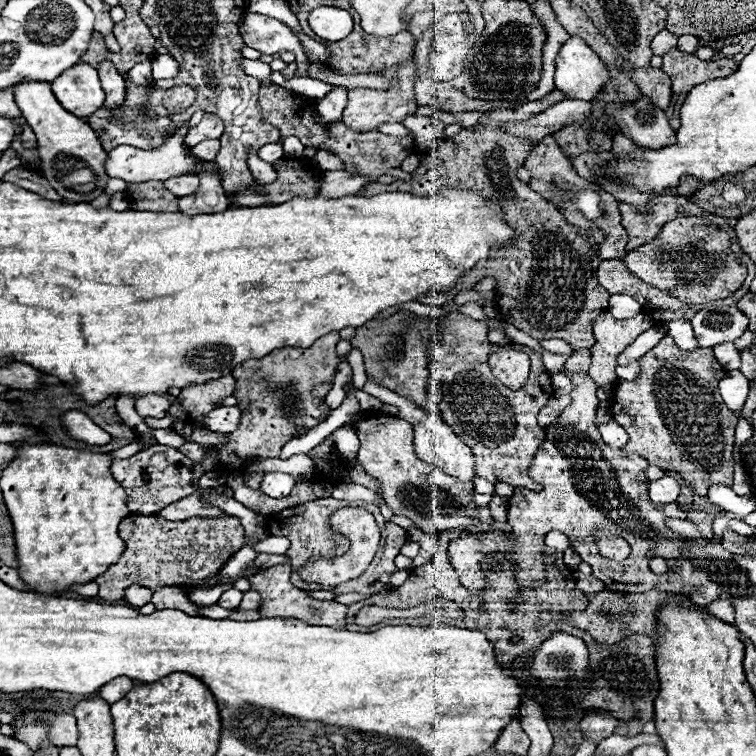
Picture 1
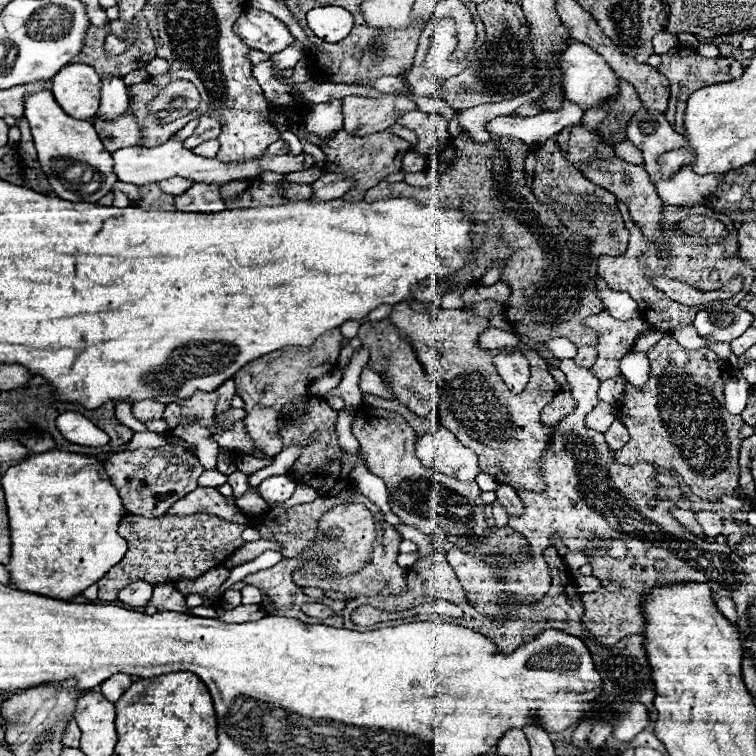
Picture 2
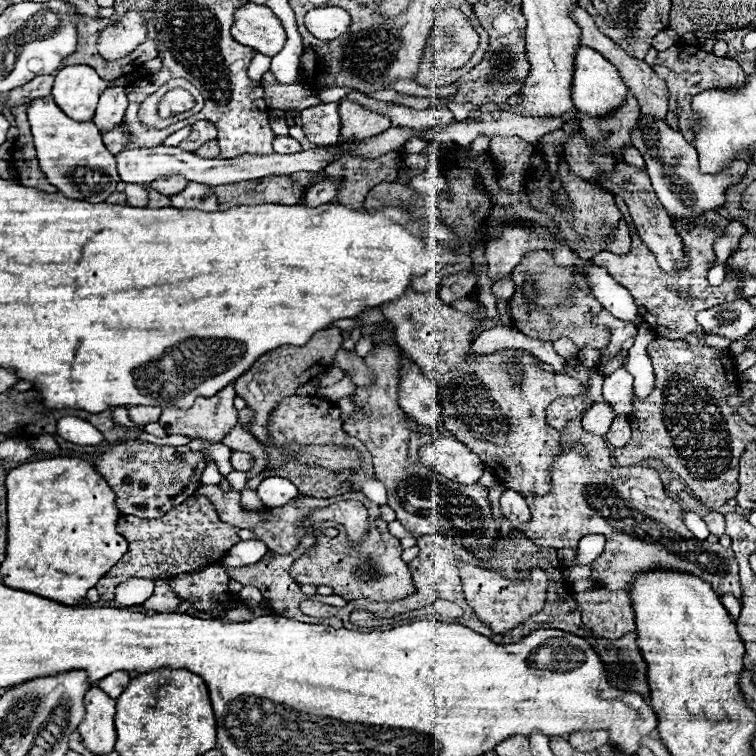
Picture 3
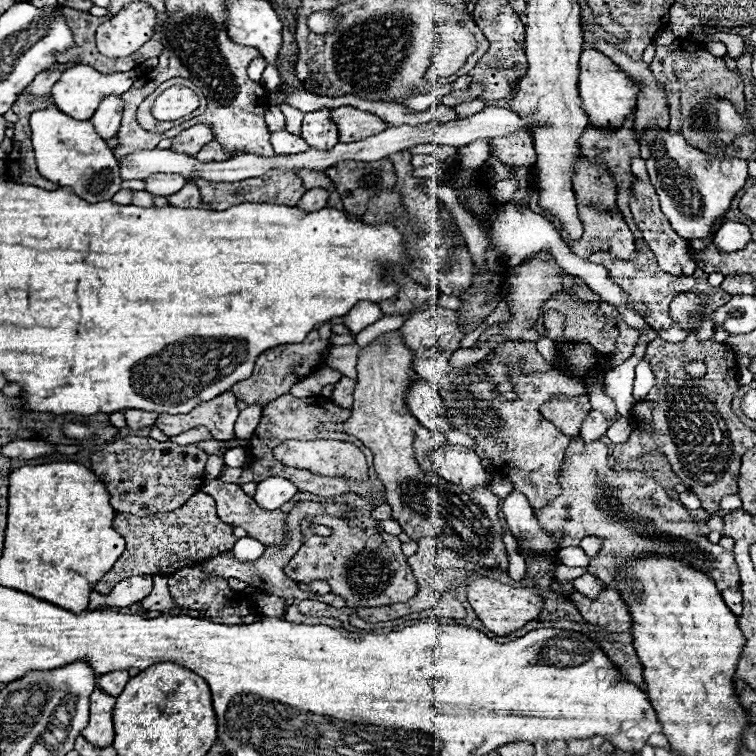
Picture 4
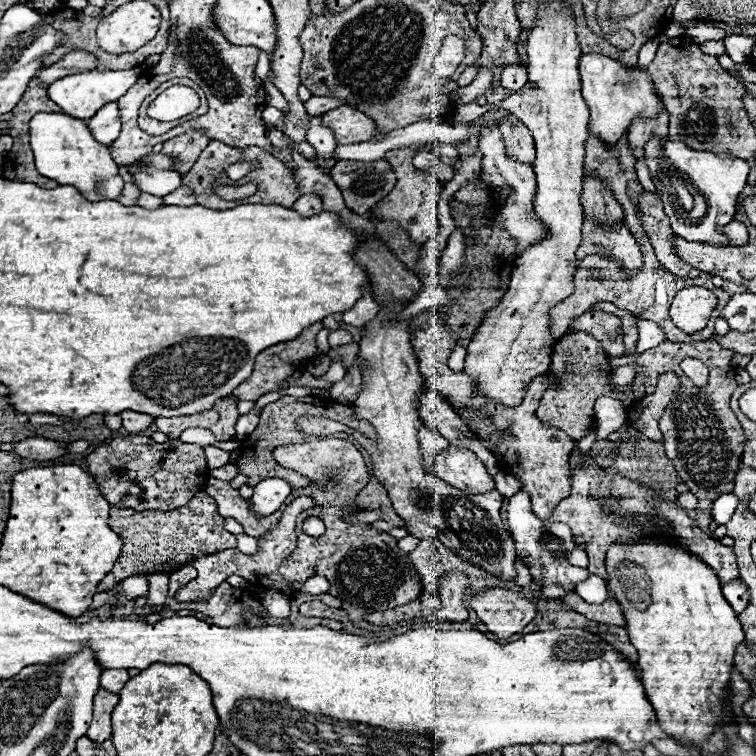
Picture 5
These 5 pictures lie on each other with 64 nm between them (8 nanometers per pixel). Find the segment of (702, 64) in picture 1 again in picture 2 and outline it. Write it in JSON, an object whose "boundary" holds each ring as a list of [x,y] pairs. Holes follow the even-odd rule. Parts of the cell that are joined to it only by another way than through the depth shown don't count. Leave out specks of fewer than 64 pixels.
{"boundary":[[[674,46],[672,50],[668,50],[666,54],[660,56],[662,62],[656,68],[658,72],[662,72],[668,82],[670,82],[670,102],[668,102],[668,110],[666,110],[666,118],[668,122],[674,126],[676,132],[684,132],[684,110],[686,110],[686,100],[692,92],[696,92],[698,88],[706,86],[706,84],[718,84],[718,82],[726,82],[726,80],[738,80],[738,76],[742,76],[742,64],[734,58],[704,58],[700,56],[696,50],[688,50],[682,46]]]}

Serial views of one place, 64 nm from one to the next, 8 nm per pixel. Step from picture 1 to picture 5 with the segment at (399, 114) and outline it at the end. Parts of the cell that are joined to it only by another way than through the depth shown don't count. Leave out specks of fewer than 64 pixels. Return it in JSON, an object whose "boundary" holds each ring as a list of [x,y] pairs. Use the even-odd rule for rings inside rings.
{"boundary":[[[340,106],[326,112],[322,116],[322,122],[334,132],[338,144],[356,144],[370,140],[378,132],[374,128],[374,120],[352,106]]]}

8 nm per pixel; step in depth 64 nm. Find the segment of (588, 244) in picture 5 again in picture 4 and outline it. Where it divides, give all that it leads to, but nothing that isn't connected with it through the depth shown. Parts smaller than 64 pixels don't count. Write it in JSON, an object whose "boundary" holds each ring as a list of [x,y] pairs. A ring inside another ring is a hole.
{"boundary":[[[578,206],[580,220],[584,224],[584,236],[578,242],[570,242],[572,252],[586,258],[592,252],[606,250],[620,260],[632,260],[638,252],[634,246],[634,236],[628,230],[620,214],[596,212],[590,206]]]}

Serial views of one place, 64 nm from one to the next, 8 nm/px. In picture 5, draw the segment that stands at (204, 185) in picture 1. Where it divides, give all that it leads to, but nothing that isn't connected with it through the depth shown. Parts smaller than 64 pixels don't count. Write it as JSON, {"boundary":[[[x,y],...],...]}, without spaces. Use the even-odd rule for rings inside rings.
{"boundary":[[[180,186],[178,190],[164,196],[164,204],[166,206],[192,206],[192,204],[196,204],[196,198],[190,188]]]}

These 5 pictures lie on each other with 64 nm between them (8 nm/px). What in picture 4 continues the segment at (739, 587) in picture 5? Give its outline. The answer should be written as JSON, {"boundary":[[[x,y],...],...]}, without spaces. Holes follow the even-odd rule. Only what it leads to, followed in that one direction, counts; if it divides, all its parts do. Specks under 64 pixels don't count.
{"boundary":[[[726,588],[726,592],[722,592],[722,598],[724,598],[724,602],[728,604],[728,608],[736,614],[736,616],[740,616],[742,614],[742,592],[740,592],[740,588]]]}

